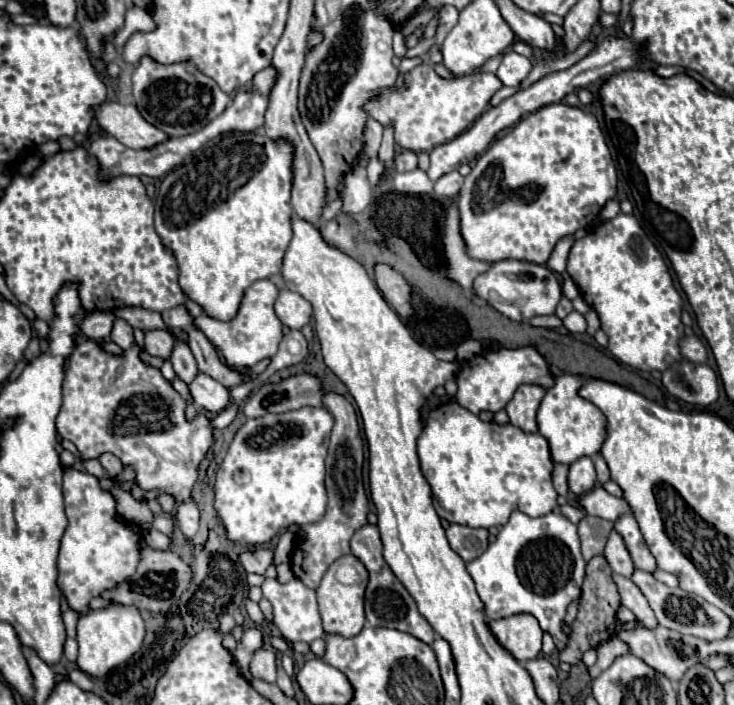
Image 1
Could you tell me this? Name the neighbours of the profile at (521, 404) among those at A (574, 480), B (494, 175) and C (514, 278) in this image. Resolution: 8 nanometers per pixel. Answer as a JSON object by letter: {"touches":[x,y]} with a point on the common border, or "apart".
{"A":"apart","B":"apart","C":"apart"}

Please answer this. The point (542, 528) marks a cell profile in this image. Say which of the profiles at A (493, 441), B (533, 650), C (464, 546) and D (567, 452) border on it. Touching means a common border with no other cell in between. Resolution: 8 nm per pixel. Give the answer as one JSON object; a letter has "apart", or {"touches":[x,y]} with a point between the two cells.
{"A":{"touches":[527,515]},"B":{"touches":[521,613]},"C":{"touches":[482,553]},"D":"apart"}

